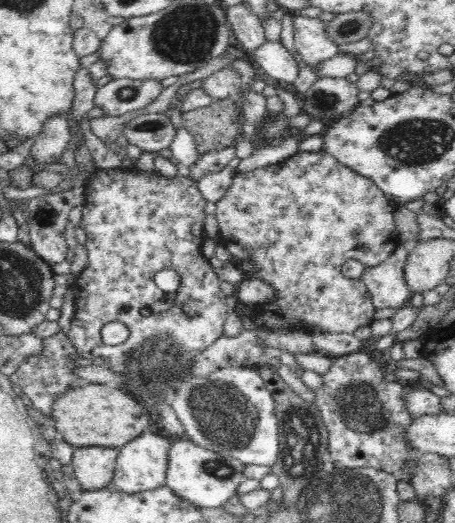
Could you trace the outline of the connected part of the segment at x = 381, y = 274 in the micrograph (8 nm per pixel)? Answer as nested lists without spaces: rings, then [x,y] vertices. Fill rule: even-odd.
[[[398,242],[394,253],[379,265],[367,267],[360,279],[371,294],[375,311],[385,307],[400,308],[409,303],[411,288],[405,280],[405,265],[410,255],[410,244]]]

